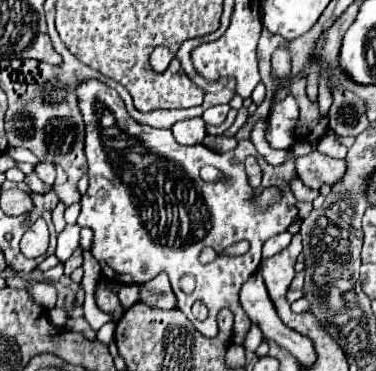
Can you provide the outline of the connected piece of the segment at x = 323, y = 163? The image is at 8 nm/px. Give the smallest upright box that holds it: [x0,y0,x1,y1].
[295,151,347,189]

